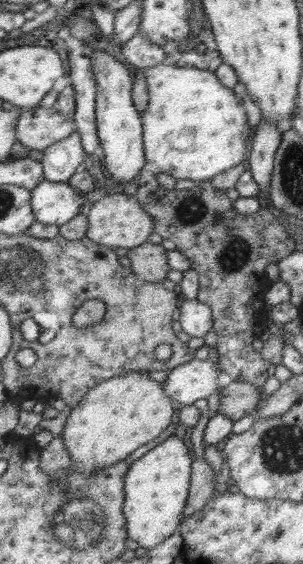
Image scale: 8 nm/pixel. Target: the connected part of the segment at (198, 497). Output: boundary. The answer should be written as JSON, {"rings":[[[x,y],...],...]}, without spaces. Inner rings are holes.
{"rings":[[[194,458],[191,464],[191,486],[186,500],[186,510],[183,512],[183,518],[200,511],[216,491],[214,485],[216,477],[212,467],[202,459]]]}

